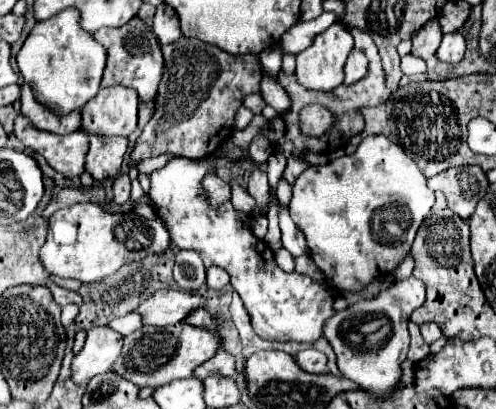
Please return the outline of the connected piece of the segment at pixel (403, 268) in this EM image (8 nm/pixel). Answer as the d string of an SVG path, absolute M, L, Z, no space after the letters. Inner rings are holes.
M409 254L403 262L391 273L396 280L403 280L412 275L414 269L414 260Z

